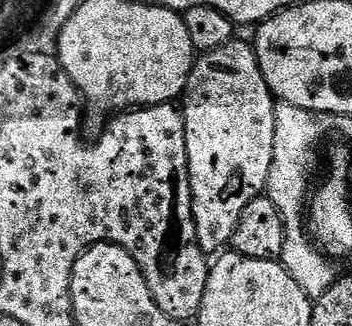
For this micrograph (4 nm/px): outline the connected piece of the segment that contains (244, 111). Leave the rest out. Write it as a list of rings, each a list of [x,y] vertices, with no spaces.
[[[233,41],[228,44],[226,47],[221,47],[219,51],[213,51],[211,53],[205,54],[203,57],[197,58],[195,60],[194,66],[192,68],[192,75],[188,78],[188,86],[186,88],[186,94],[182,99],[182,110],[184,113],[184,124],[186,125],[186,153],[188,154],[188,172],[190,173],[190,185],[192,186],[192,216],[194,217],[194,221],[196,222],[196,240],[199,241],[201,247],[204,248],[205,252],[212,253],[212,251],[219,252],[221,249],[219,247],[224,247],[233,242],[233,236],[236,233],[236,229],[240,224],[240,217],[247,209],[251,203],[255,199],[261,198],[265,194],[268,178],[270,177],[270,169],[272,168],[272,162],[274,161],[274,135],[276,133],[276,125],[274,123],[274,115],[276,113],[276,104],[277,100],[274,98],[272,94],[272,90],[266,85],[266,77],[262,77],[262,69],[258,65],[258,61],[256,60],[256,52],[253,50],[251,46],[248,47],[244,43],[239,43],[239,41]]]

